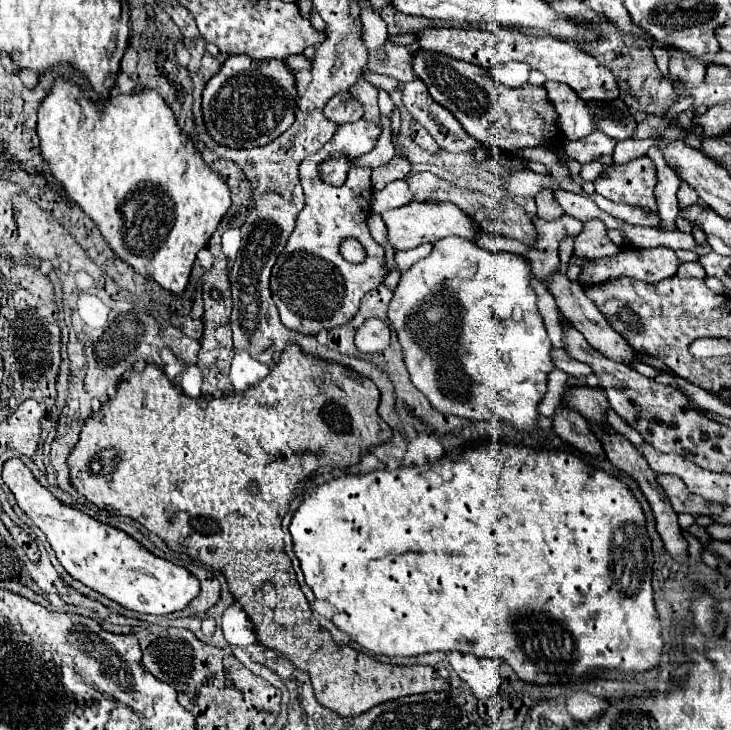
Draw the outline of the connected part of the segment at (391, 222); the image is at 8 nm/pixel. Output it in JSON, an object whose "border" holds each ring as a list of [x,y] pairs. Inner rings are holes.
{"border":[[[412,201],[404,207],[384,211],[382,219],[388,227],[388,239],[396,251],[398,249],[402,249],[402,251],[414,249],[422,243],[434,243],[434,241],[448,237],[448,235],[458,235],[458,237],[474,241],[480,233],[478,225],[472,221],[472,217],[468,217],[464,211],[460,211],[452,203],[418,203],[418,201]]]}

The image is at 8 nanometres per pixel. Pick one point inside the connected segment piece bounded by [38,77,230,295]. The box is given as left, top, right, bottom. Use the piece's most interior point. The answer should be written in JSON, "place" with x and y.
{"place":[126,162]}

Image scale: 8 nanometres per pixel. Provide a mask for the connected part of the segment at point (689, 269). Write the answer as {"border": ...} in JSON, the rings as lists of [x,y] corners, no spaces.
{"border":[[[686,262],[681,263],[676,274],[680,278],[697,278],[704,279],[706,274],[700,263]]]}

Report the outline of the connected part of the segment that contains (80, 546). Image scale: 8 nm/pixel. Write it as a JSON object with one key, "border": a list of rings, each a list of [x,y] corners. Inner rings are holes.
{"border":[[[20,459],[4,463],[2,479],[14,493],[18,507],[44,531],[60,565],[74,579],[82,581],[100,595],[138,613],[168,615],[182,611],[200,593],[200,581],[188,569],[152,555],[124,531],[104,525],[80,509],[64,505],[36,481],[32,471]]]}

